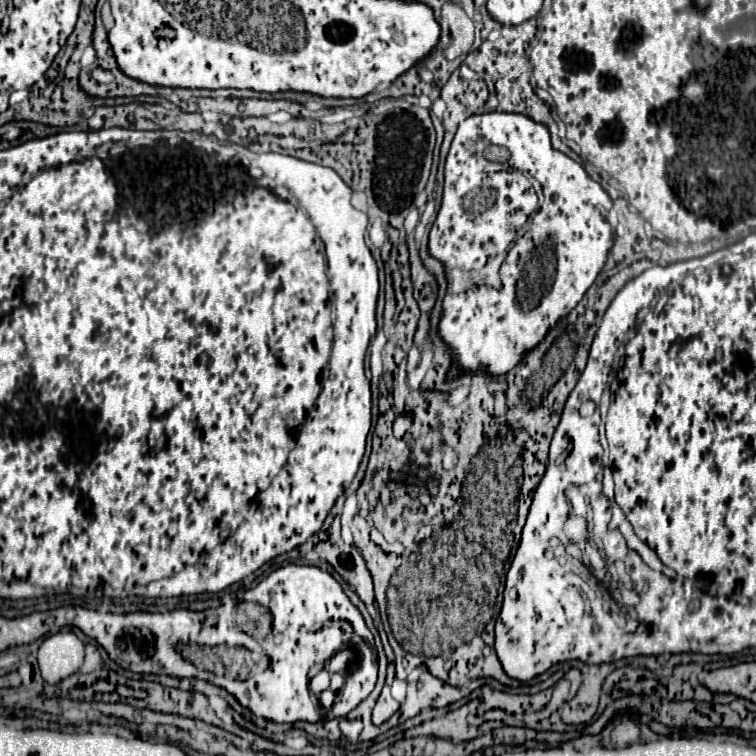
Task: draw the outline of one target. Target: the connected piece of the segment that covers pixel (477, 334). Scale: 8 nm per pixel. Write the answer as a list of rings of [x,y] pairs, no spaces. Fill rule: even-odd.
[[[491,111],[491,113],[481,113],[481,115],[471,115],[467,117],[457,133],[455,139],[451,143],[449,155],[447,155],[447,163],[445,163],[445,191],[443,191],[443,203],[441,209],[437,213],[437,219],[431,227],[429,233],[429,251],[433,257],[437,257],[439,261],[445,263],[445,271],[447,271],[447,295],[443,299],[443,319],[439,323],[439,333],[443,337],[443,341],[449,345],[451,353],[453,353],[453,369],[449,373],[449,377],[455,377],[459,371],[469,371],[469,369],[477,369],[477,367],[487,367],[491,375],[501,375],[507,373],[509,369],[513,369],[519,363],[519,357],[523,357],[523,353],[527,353],[531,347],[535,347],[541,339],[543,333],[547,333],[547,329],[551,325],[555,325],[555,321],[559,321],[559,317],[567,315],[585,295],[585,291],[593,285],[597,273],[601,271],[601,267],[605,265],[607,253],[611,249],[611,241],[613,241],[613,227],[607,221],[607,213],[611,209],[611,197],[607,195],[607,191],[593,181],[587,171],[575,163],[573,159],[569,159],[565,153],[553,149],[551,145],[551,135],[545,123],[537,123],[531,117],[523,115],[523,113],[499,113],[499,111]],[[489,145],[497,145],[497,147],[505,147],[509,149],[509,159],[505,163],[499,161],[489,161],[483,155],[483,149]],[[503,257],[503,263],[499,267],[499,289],[493,285],[485,285],[485,283],[477,283],[473,281],[473,275],[477,271],[481,271],[491,259]]]

